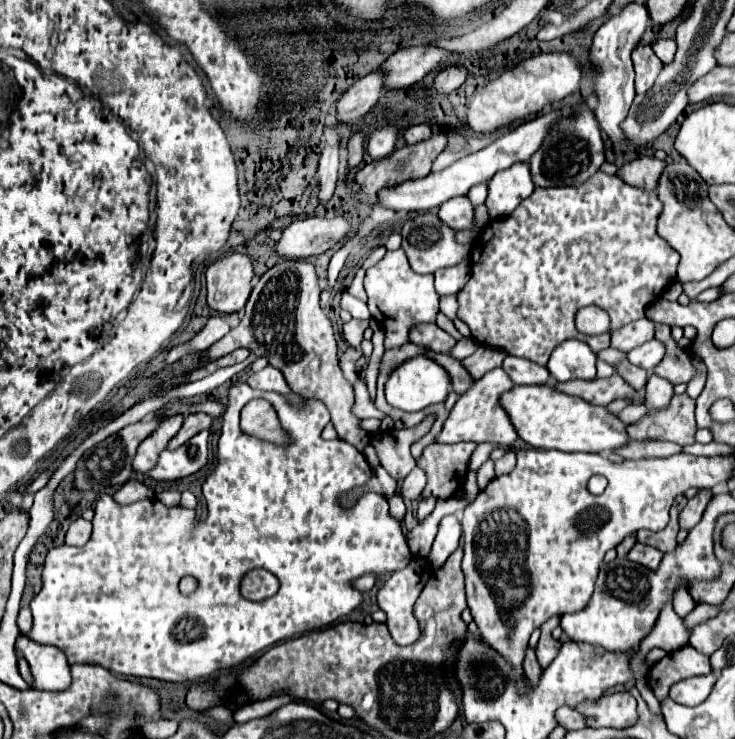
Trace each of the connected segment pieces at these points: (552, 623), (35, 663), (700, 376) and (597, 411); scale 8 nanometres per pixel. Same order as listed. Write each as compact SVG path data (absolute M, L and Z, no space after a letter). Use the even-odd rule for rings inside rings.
M549 618L543 626L541 626L541 638L539 638L539 644L537 644L537 662L539 666L545 670L557 656L557 652L561 650L561 642L555 640L551 636L551 630L559 626L559 618Z
M19 636L15 650L19 650L31 666L33 688L37 690L65 690L71 684L69 664L65 664L63 652L53 646L37 644L27 636Z
M693 355L693 366L695 366L697 374L695 375L695 378L687 384L686 392L688 396L696 400L705 386L707 368L702 359L697 355Z
M513 386L501 396L501 406L507 410L519 436L533 448L555 448L561 452L591 452L609 454L629 444L627 424L611 414L605 406L589 404L577 396L569 396L545 386Z

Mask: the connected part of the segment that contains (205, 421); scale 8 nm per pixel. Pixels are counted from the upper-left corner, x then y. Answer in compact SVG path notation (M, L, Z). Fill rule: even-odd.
M189 414L189 416L185 418L181 430L175 434L175 438L169 442L167 448L173 450L173 448L185 444L185 442L187 442L189 438L193 438L197 432L209 428L211 422L213 422L213 416L209 416L209 414Z

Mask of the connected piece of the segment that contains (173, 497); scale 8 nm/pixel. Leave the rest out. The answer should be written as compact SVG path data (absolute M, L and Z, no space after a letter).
M165 490L165 492L157 494L157 500L161 500L165 506L177 506L181 500L181 492L179 490Z

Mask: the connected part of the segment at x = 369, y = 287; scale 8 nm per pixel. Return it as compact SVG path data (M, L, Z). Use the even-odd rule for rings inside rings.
M399 248L387 252L381 262L365 274L365 290L369 296L369 312L385 330L385 348L401 348L409 342L409 332L415 324L435 322L439 312L439 294L433 288L433 274L421 276L411 270L405 252Z

